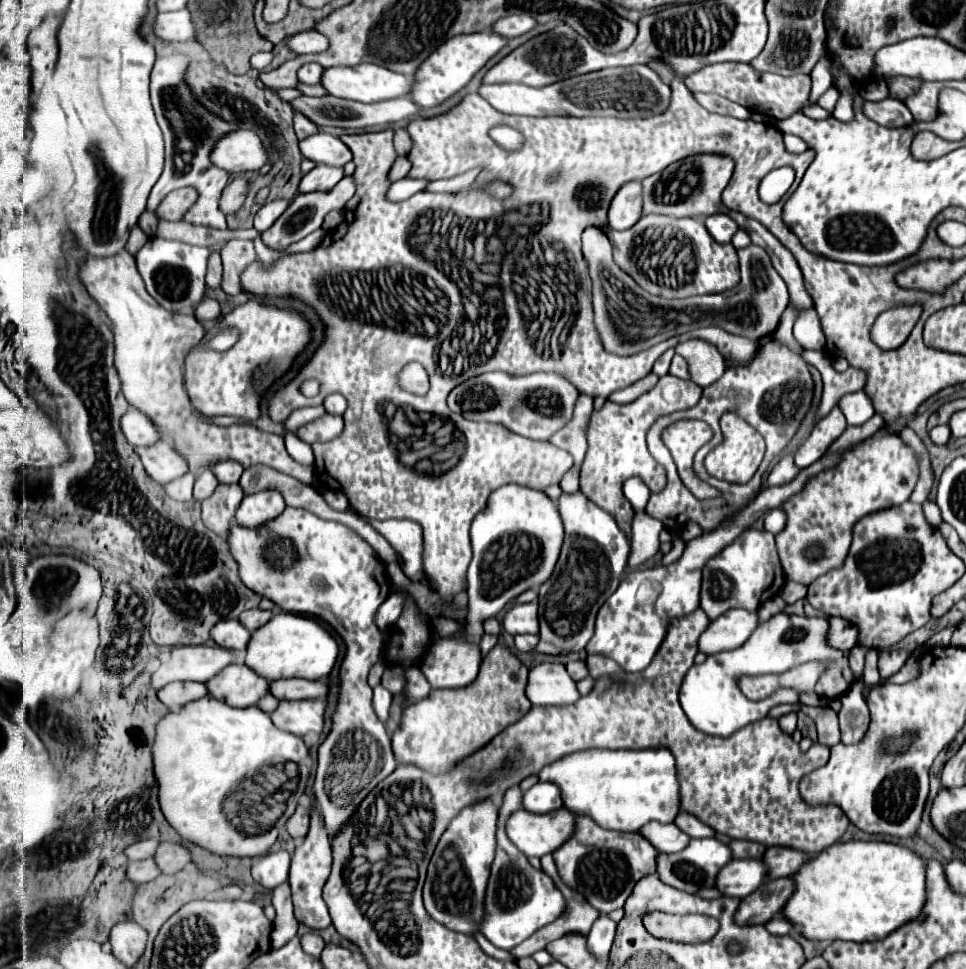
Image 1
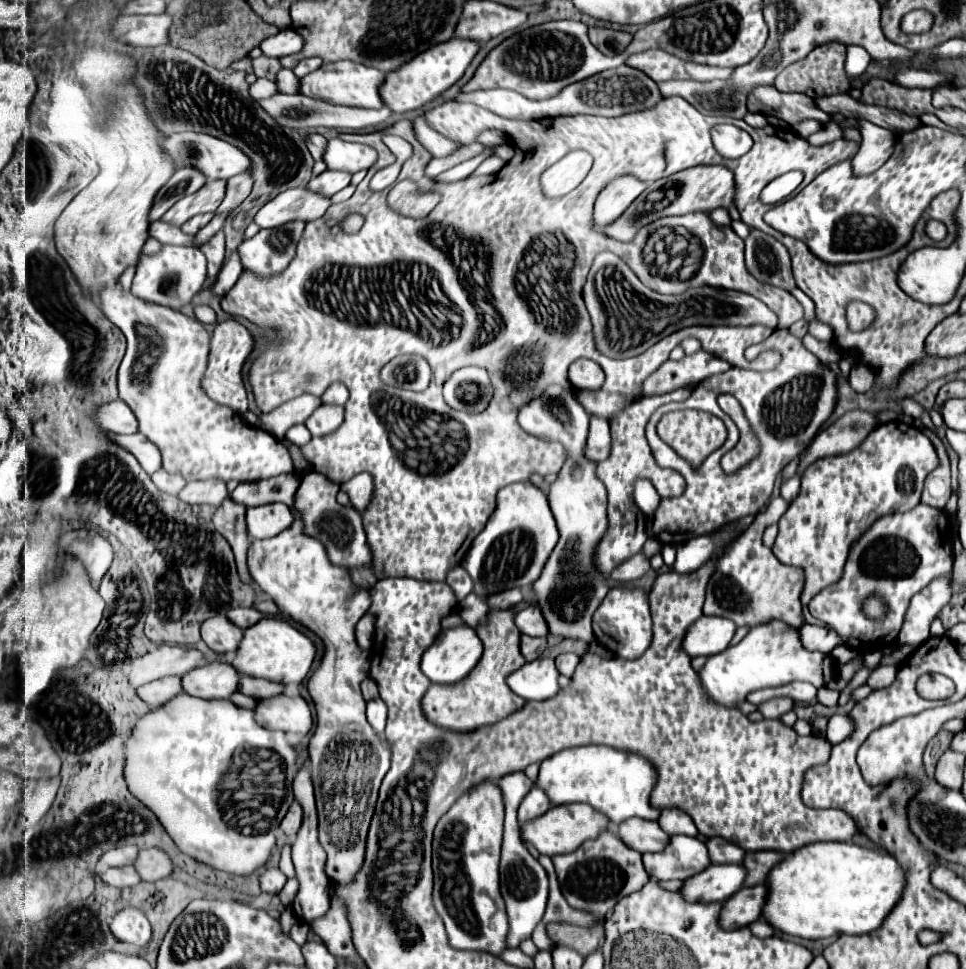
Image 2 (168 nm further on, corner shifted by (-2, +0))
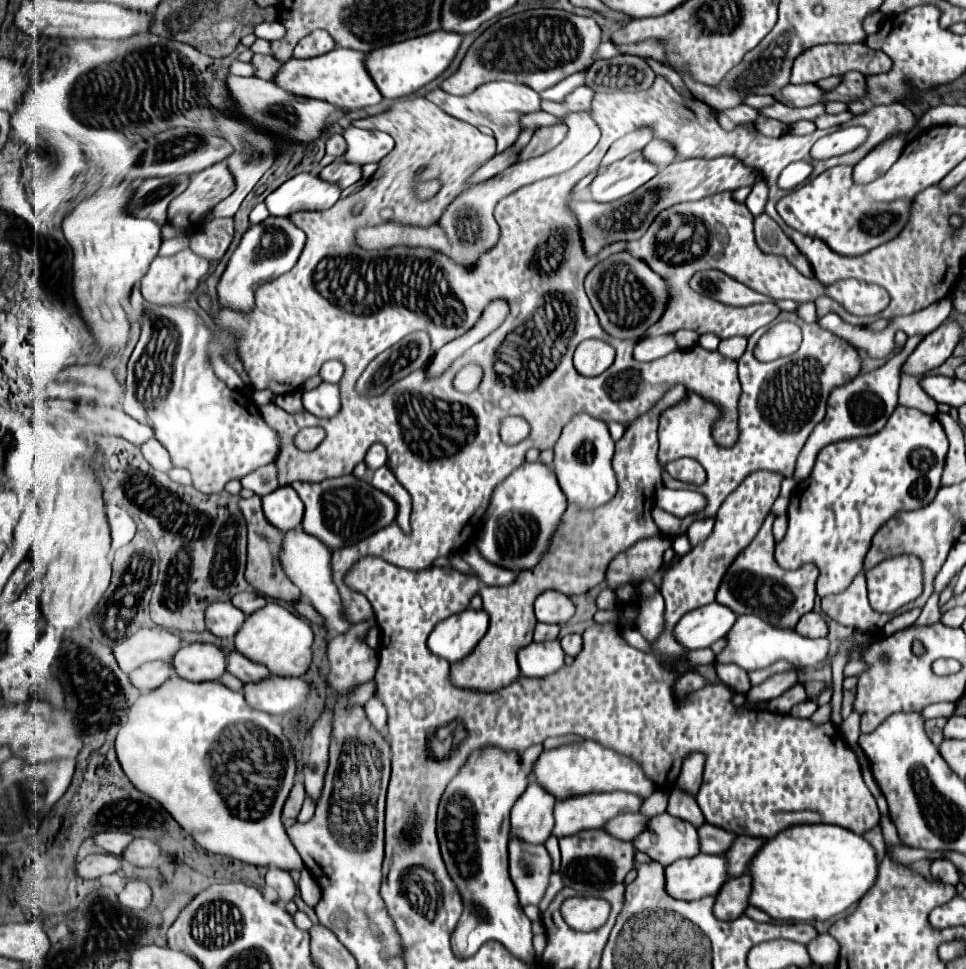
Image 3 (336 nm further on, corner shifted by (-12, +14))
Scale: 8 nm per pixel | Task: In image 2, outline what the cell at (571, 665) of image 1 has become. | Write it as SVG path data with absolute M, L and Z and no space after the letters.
M562 653L562 655L556 657L556 667L558 667L558 671L560 671L562 675L572 677L578 661L580 661L580 657L578 657L576 653Z

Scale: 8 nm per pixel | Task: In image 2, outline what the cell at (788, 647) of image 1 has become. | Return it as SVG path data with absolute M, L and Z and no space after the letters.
M772 621L752 627L738 645L708 657L698 675L704 689L716 703L724 707L736 707L754 689L778 687L792 681L808 681L820 689L836 677L836 663L830 659L830 655L806 651L794 627L788 627L782 621Z

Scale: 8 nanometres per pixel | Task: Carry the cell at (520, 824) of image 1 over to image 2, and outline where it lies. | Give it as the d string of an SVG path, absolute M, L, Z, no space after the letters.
M566 803L558 807L550 807L542 817L526 823L522 827L522 837L530 841L542 855L556 855L556 853L570 853L586 839L596 839L602 831L606 831L610 821L602 817L600 811L592 809L588 803Z

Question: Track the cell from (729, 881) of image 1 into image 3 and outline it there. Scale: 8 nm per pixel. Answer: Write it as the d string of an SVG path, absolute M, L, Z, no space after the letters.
M700 853L690 859L680 859L666 867L668 893L676 899L700 899L718 895L728 879L728 861L724 855Z

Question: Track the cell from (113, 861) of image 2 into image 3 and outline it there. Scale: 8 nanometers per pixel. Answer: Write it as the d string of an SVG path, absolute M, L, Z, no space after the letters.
M112 831L112 833L98 833L94 837L96 845L100 845L104 851L112 853L112 855L120 855L126 851L126 847L130 845L134 837L130 833L122 833L122 831Z

